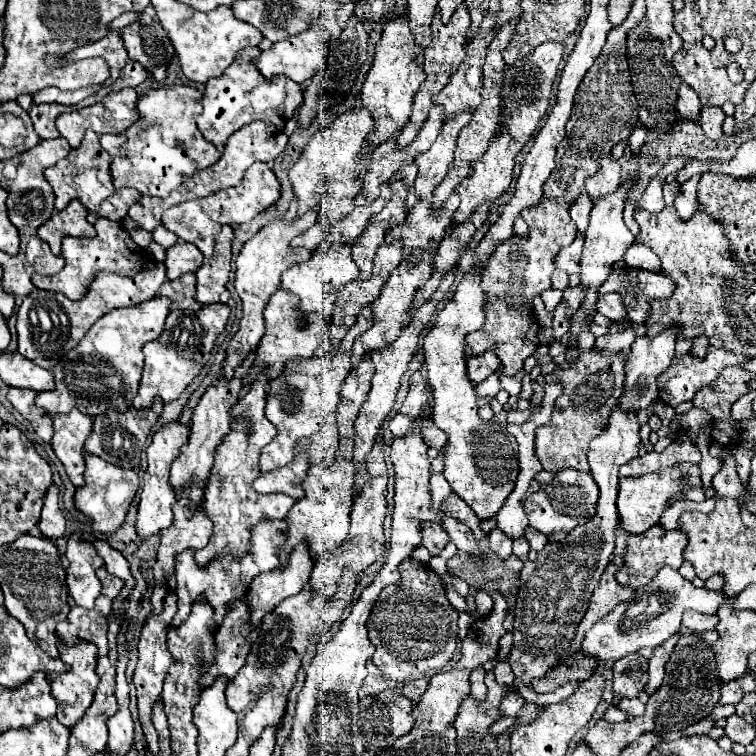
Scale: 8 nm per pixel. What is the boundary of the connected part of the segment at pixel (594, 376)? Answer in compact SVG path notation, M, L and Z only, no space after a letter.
M588 349L568 369L556 369L554 373L546 375L546 383L556 381L564 387L562 395L556 399L558 411L552 411L550 425L536 429L534 449L536 457L540 459L546 471L560 471L564 467L588 471L588 443L604 433L614 403L620 399L624 391L624 363L624 353L598 355L594 349Z

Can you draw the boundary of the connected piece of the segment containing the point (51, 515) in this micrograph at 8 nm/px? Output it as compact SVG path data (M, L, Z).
M50 485L38 527L40 527L40 531L44 531L44 537L48 537L48 539L62 539L64 537L64 525L66 525L66 521L62 517L60 507L58 507L58 487Z

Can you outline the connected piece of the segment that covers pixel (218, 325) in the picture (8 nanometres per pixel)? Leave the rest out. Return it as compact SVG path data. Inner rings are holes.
M224 303L202 307L200 311L172 311L166 319L166 331L160 339L144 345L144 373L140 381L140 391L134 397L136 409L146 409L152 405L154 397L160 397L164 403L174 401L182 395L182 391L198 377L202 365L210 359L210 351L214 347L216 337L224 331L230 315L230 307Z

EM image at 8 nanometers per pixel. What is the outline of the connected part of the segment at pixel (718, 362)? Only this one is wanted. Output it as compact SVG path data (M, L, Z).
M708 347L708 353L706 353L704 359L696 359L692 355L692 351L688 351L686 355L682 355L682 359L676 359L662 375L656 377L658 379L658 391L660 391L658 397L660 397L660 401L664 405L670 405L670 407L678 407L684 401L692 401L694 395L696 395L696 391L700 391L702 387L710 385L722 373L722 369L726 369L730 365L740 365L742 363L740 357L742 355L732 353L732 351L724 349L724 347L722 349Z

